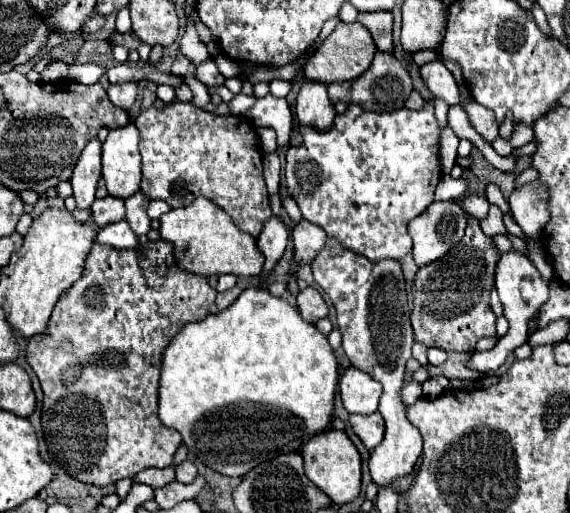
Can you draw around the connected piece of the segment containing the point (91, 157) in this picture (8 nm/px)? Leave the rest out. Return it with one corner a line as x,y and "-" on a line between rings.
93,138
79,156
75,164
71,184
73,184
73,198
79,210
91,208
95,200
95,188
101,178
101,142

